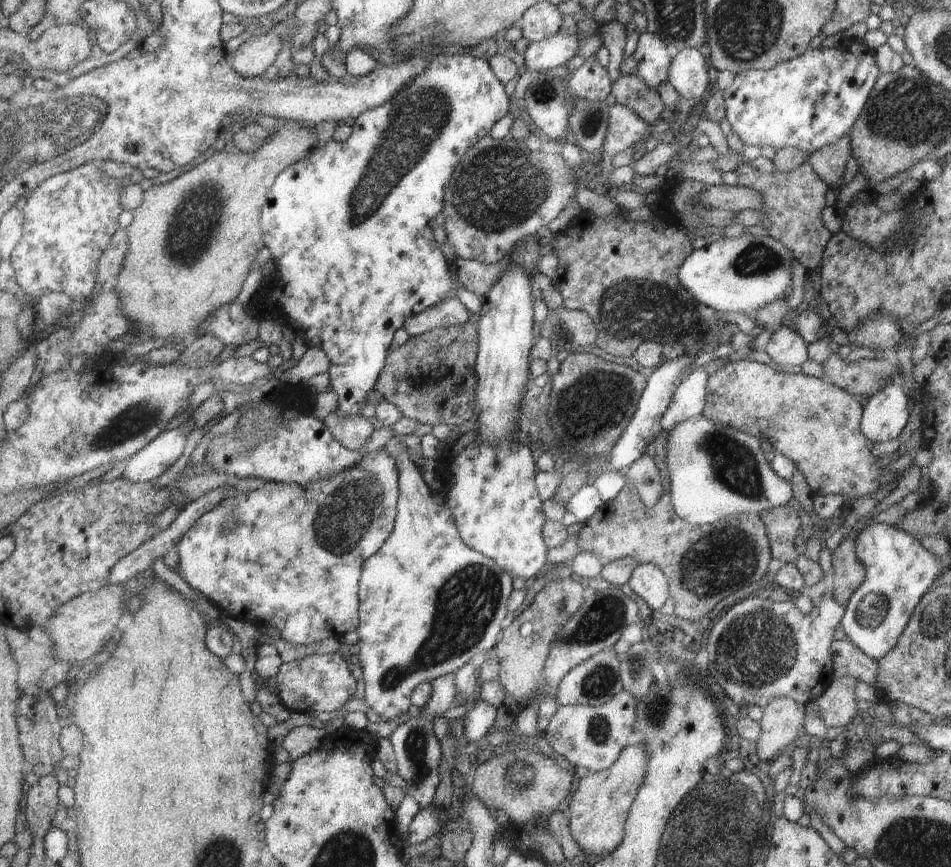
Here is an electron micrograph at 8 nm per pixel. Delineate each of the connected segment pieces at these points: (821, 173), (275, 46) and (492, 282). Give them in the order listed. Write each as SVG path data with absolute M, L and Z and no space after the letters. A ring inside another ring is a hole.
M842 136L838 142L811 153L807 161L818 178L830 186L839 187L844 182L843 174L851 152L850 136Z
M273 30L243 43L232 58L232 66L240 76L259 78L276 64L283 40Z
M459 257L455 265L455 273L460 276L468 291L474 292L485 301L487 296L490 296L490 292L496 290L494 286L502 282L500 278L504 276L504 272L509 269L511 263L511 258L504 259L498 264L486 264L478 260L466 260Z

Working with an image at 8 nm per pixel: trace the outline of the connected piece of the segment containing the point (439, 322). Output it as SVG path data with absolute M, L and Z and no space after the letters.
M451 298L440 302L438 306L430 308L411 318L406 323L406 330L412 337L418 337L420 334L432 332L439 328L448 328L453 326L464 326L470 323L472 312L466 308L466 304L460 298Z

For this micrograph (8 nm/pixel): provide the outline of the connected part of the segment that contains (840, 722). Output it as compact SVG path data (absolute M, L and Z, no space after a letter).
M852 676L833 679L830 686L815 700L818 714L827 728L848 726L857 715L855 690L858 682Z

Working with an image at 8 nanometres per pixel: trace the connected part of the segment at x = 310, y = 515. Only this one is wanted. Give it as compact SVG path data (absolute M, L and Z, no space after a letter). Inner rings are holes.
M382 449L376 453L367 455L366 461L358 464L356 468L350 468L338 476L316 480L310 484L286 484L281 482L267 481L262 488L246 490L233 488L230 496L222 504L218 504L214 510L204 515L196 526L184 536L184 540L177 546L180 556L179 574L194 588L198 589L207 598L217 605L223 614L233 616L241 621L256 623L260 626L274 626L281 636L294 646L310 646L314 642L323 643L326 640L341 639L348 632L360 630L360 580L362 570L368 559L378 554L388 539L395 534L396 519L399 516L399 502L401 497L400 488L400 464L392 452Z

